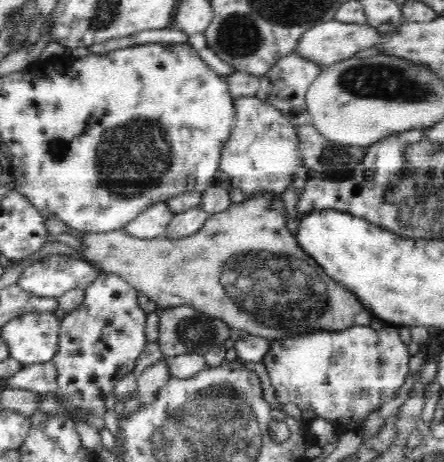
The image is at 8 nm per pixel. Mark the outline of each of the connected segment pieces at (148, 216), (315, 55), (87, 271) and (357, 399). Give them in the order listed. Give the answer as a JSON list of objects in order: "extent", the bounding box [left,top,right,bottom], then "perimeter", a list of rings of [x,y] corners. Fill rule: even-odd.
[{"extent":[125,202,173,239],"perimeter":[[[167,202],[152,204],[132,220],[125,228],[126,232],[138,239],[156,239],[165,237],[168,224],[172,221],[173,213],[170,212]]]},{"extent":[295,19,380,68],"perimeter":[[[336,19],[326,20],[326,22],[316,22],[308,28],[298,41],[295,51],[299,52],[302,58],[326,68],[326,66],[332,66],[334,62],[342,62],[344,59],[352,58],[360,50],[374,46],[380,34],[376,26],[369,24],[346,24],[345,22],[338,22]]]},{"extent":[16,255,98,298],"perimeter":[[[55,255],[34,261],[16,286],[36,296],[57,298],[74,288],[85,290],[98,276],[92,264],[85,260]]]},{"extent":[262,325,408,434],"perimeter":[[[387,325],[380,330],[369,326],[354,326],[340,332],[312,332],[288,336],[272,341],[271,348],[262,363],[266,367],[275,397],[284,404],[294,404],[301,410],[312,410],[317,418],[332,422],[339,434],[355,429],[356,418],[365,420],[392,398],[398,396],[400,386],[408,374],[408,347],[400,339],[398,328]]]}]

